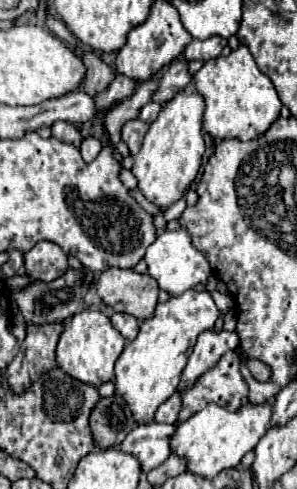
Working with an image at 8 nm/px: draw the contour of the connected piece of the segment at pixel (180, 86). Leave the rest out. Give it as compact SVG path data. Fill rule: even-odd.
M178 58L176 62L172 62L168 68L164 68L160 80L158 80L158 88L152 94L152 102L168 102L170 98L174 98L180 90L184 90L190 82L190 74L188 74L188 62Z

